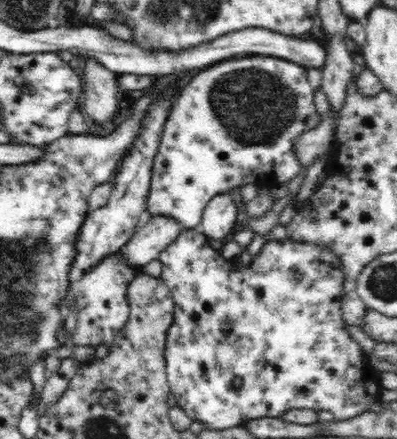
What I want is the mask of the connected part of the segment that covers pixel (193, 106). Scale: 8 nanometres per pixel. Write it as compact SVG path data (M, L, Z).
M245 55L238 59L223 60L222 62L202 69L188 84L177 89L177 97L168 114L166 123L164 123L164 131L162 131L162 137L160 137L160 147L158 147L158 153L156 153L154 165L152 165L150 193L146 197L147 210L152 216L164 215L176 220L184 229L199 229L206 203L214 195L230 193L230 191L240 189L242 185L248 185L250 183L257 187L272 188L279 184L290 182L302 169L301 163L298 161L297 155L293 150L293 141L301 133L314 129L322 121L321 115L317 112L314 98L315 91L307 80L307 69L278 57L256 57L256 55L246 57Z

